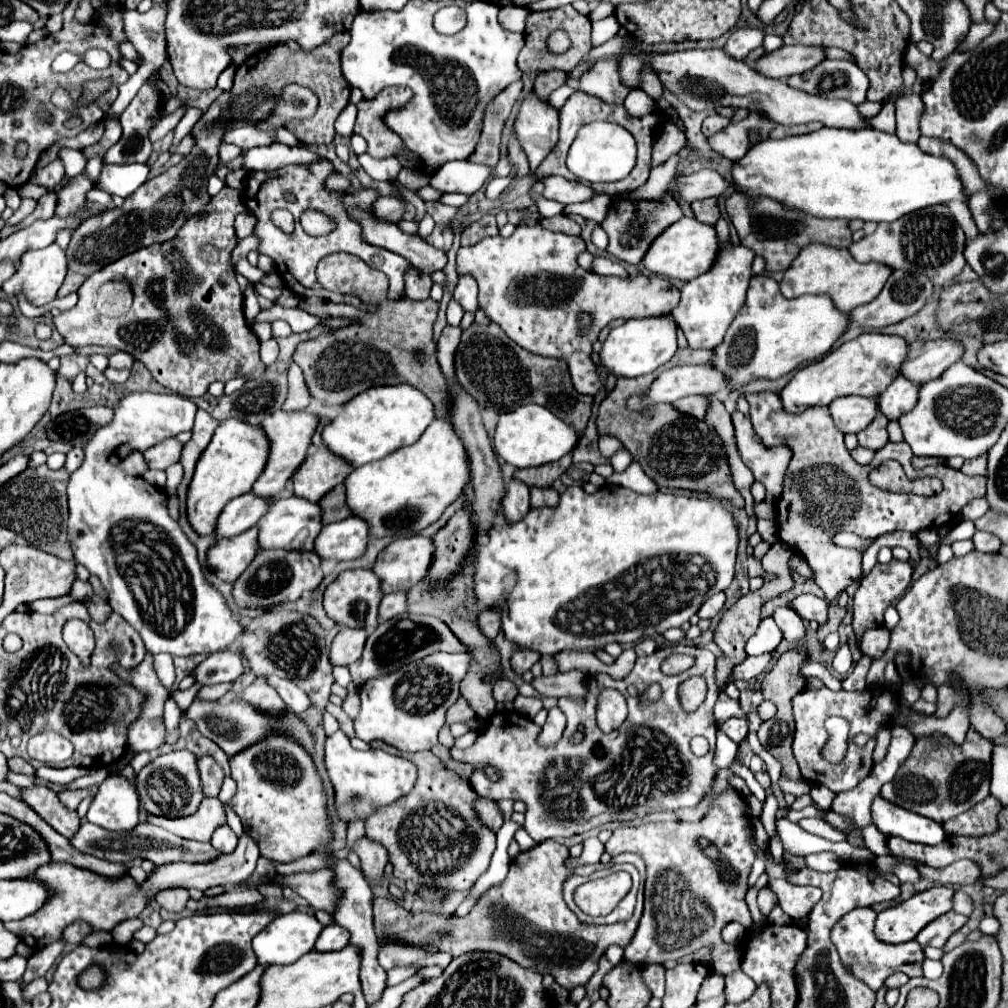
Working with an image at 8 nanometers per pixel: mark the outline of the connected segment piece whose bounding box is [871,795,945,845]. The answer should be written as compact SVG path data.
M877 795L871 803L871 817L873 825L885 835L885 837L903 837L913 843L925 843L925 845L937 845L945 839L943 827L923 815L915 815L899 805L893 805L891 801Z

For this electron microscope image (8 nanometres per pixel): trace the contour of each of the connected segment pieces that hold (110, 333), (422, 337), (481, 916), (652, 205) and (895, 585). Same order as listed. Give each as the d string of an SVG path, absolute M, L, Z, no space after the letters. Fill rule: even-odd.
M225 187L213 197L211 205L207 205L207 213L187 221L173 241L139 249L93 273L77 291L79 303L73 309L53 317L65 343L71 347L101 345L127 351L145 363L155 381L183 397L203 397L213 381L227 383L235 377L257 377L263 373L265 365L259 359L259 339L247 325L243 310L244 295L231 263L231 251L238 243L235 217L247 209L245 203L247 199L239 189ZM111 281L127 283L131 295L119 297L113 295L113 289L107 291L107 297L101 295L101 287Z
M317 297L299 301L301 309L319 317L339 315L339 317L361 319L361 325L351 325L351 327L337 329L333 333L325 333L315 339L303 341L295 351L293 359L303 369L311 395L315 399L321 399L325 405L343 405L363 389L369 389L375 385L411 383L415 387L421 387L423 393L433 401L437 417L449 419L447 405L445 405L447 397L443 397L443 393L447 391L447 383L435 359L437 347L431 337L439 303L433 299L415 301L409 297L399 301L391 301L389 297L361 299L361 301L377 303L379 309L375 313L359 313L359 309L353 309L349 305L343 305L343 303L337 305ZM419 349L423 349L425 353L421 361L417 359Z
M543 841L539 845L535 845L529 851L519 853L509 867L509 873L505 877L503 883L491 887L489 891L485 891L481 895L481 899L475 903L473 911L467 917L445 917L445 915L435 915L435 913L409 913L405 911L395 899L381 899L375 897L375 931L379 939L399 939L403 943L413 943L413 945L437 945L439 951L447 951L453 957L459 957L461 953L469 953L469 951L495 951L495 953L503 953L505 957L511 957L515 963L519 965L529 965L539 969L543 975L551 973L555 977L555 981L565 987L567 991L575 989L577 985L585 985L591 975L597 971L597 963L599 957L605 953L605 949L613 943L625 947L627 941L631 941L631 937L635 935L635 929L639 925L639 917L641 917L644 908L644 884L646 879L646 866L642 858L634 853L629 855L629 863L635 866L641 865L641 869L637 869L641 882L637 894L637 902L633 917L629 921L623 923L613 923L613 925L585 925L577 919L577 915L567 907L567 903L563 901L563 883L565 879L575 873L577 875L588 876L595 872L595 865L584 865L569 869L565 865L565 861L569 859L569 849L557 841Z
M665 191L663 199L659 201L623 201L619 195L611 199L609 211L605 221L601 223L601 227L607 231L609 235L609 245L607 245L607 253L627 261L627 263L641 263L641 259L645 257L645 253L649 251L651 243L675 221L679 221L683 217L683 211L677 203L677 199L671 195L671 191Z
M891 559L887 565L877 563L871 569L871 573L861 579L861 585L859 585L859 589L857 589L855 597L853 597L853 629L855 629L854 634L859 646L863 633L867 629L883 627L883 613L885 613L885 609L905 593L905 589L911 583L911 577L913 577L911 563L903 563L903 561Z

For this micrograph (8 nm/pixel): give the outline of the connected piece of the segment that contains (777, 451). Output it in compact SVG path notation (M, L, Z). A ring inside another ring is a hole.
M739 411L733 413L733 427L743 463L753 471L755 479L765 485L767 503L775 503L783 491L787 465L793 455L791 449L787 445L765 447L759 435L753 431L751 419Z

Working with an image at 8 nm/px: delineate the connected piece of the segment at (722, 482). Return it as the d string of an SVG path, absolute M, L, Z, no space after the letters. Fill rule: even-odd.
M677 349L677 355L663 365L663 369L657 369L655 373L643 375L643 377L619 377L615 389L607 395L607 399L599 407L599 419L597 419L597 431L601 435L615 435L621 439L621 443L631 451L633 459L643 467L643 471L659 485L659 489L691 489L691 491L703 491L719 499L727 499L735 507L743 509L745 501L741 493L735 489L729 463L727 463L727 453L723 449L721 439L717 433L703 421L699 421L693 415L675 411L673 405L661 403L653 405L649 411L625 411L627 409L627 399L633 395L645 395L655 381L655 375L659 375L665 369L681 365L706 364L713 357L713 350L706 349ZM667 471L687 471L687 473L705 473L703 477L675 477L667 479Z

